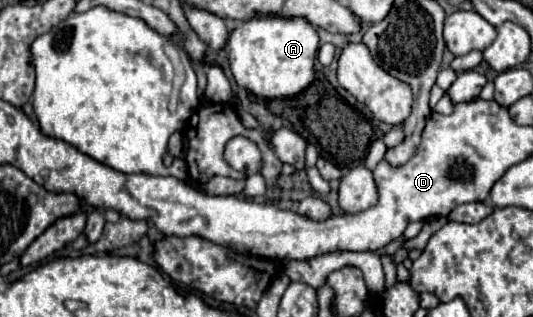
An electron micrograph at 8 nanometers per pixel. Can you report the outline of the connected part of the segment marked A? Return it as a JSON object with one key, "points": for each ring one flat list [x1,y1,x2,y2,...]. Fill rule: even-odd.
{"points":[[250,19,236,27,228,37,230,71,236,83,262,99,292,99,314,83,314,59,318,33,304,19]]}

